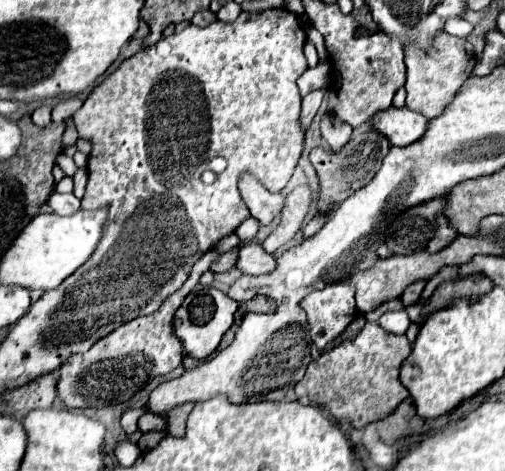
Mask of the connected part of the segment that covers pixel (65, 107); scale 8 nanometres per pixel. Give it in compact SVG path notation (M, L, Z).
M76 97L60 102L52 110L52 121L65 121L72 114L74 114L82 105L83 101Z

